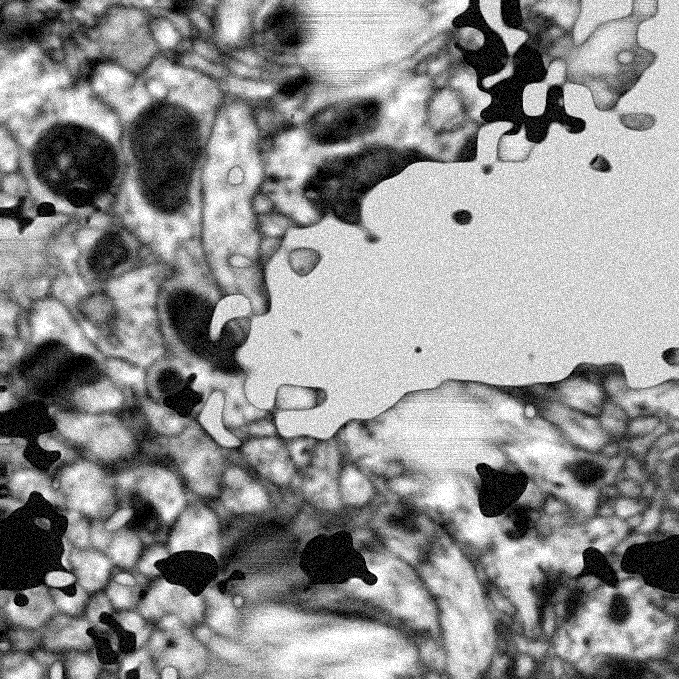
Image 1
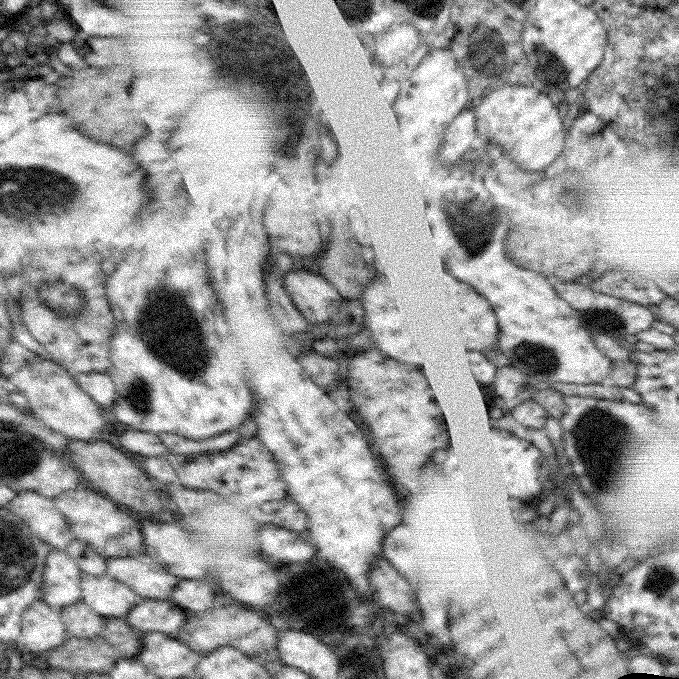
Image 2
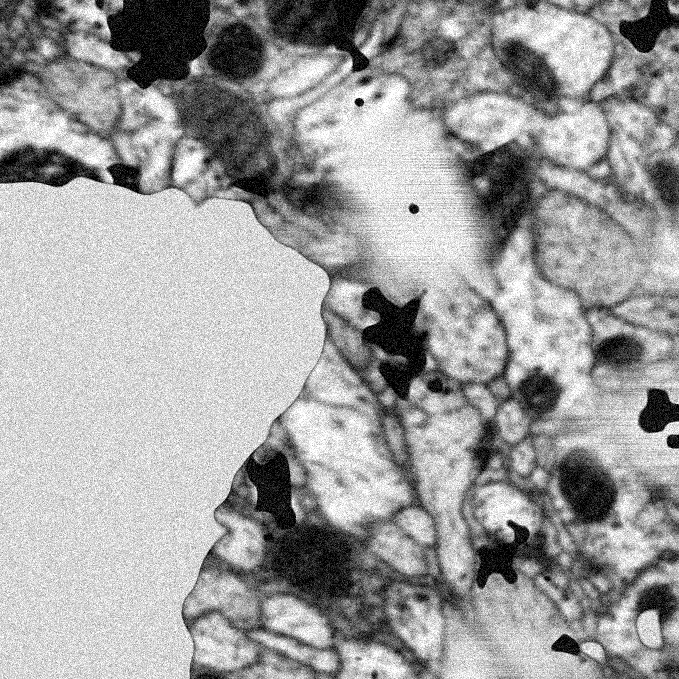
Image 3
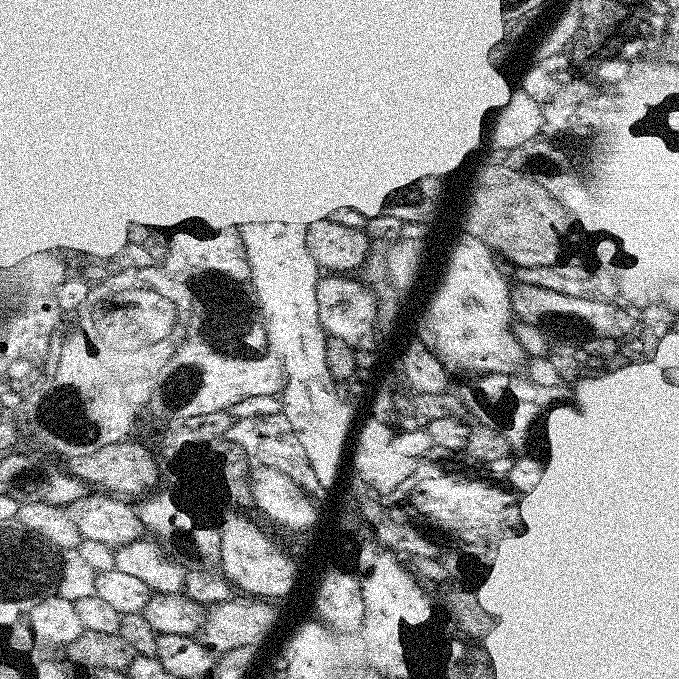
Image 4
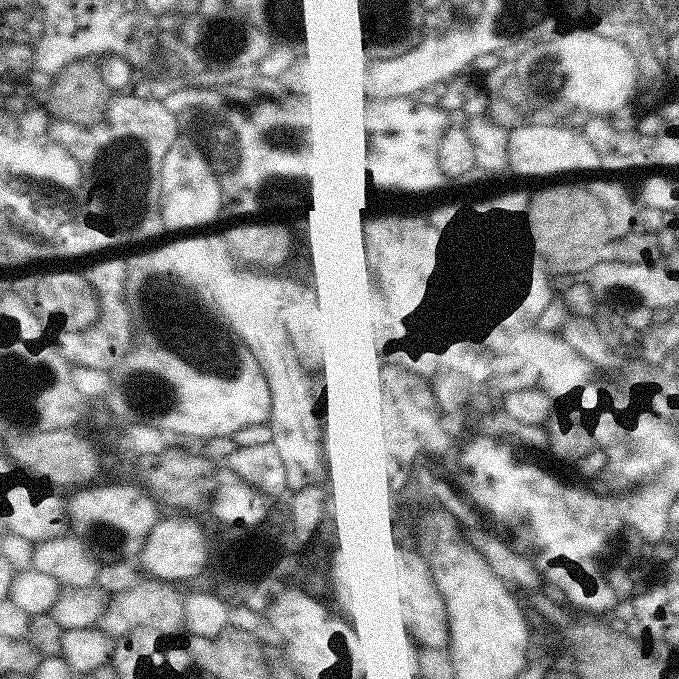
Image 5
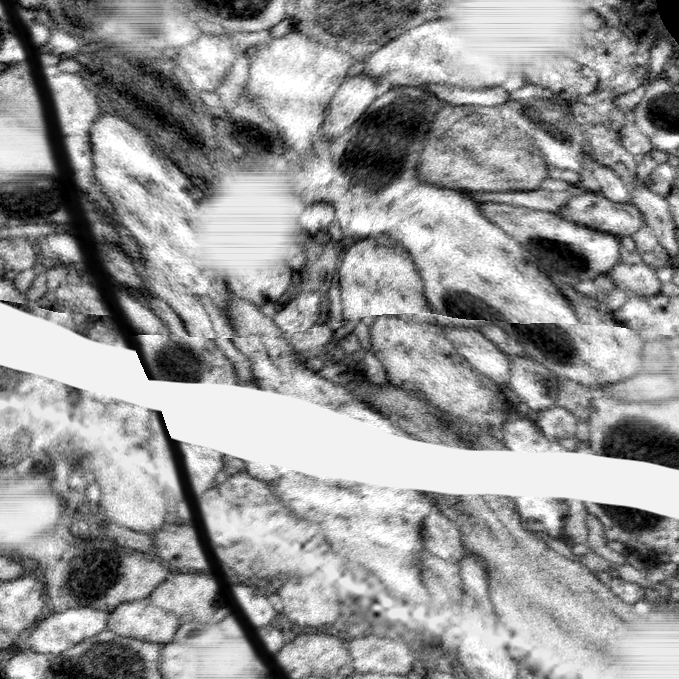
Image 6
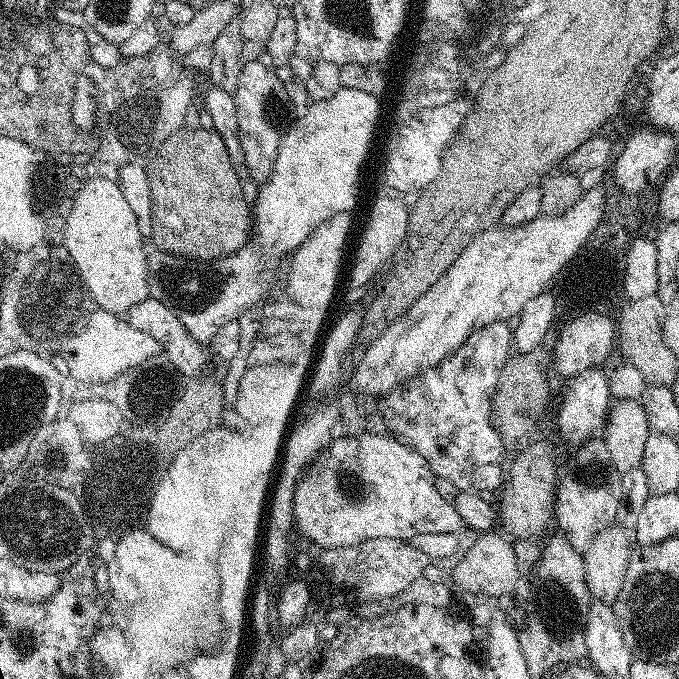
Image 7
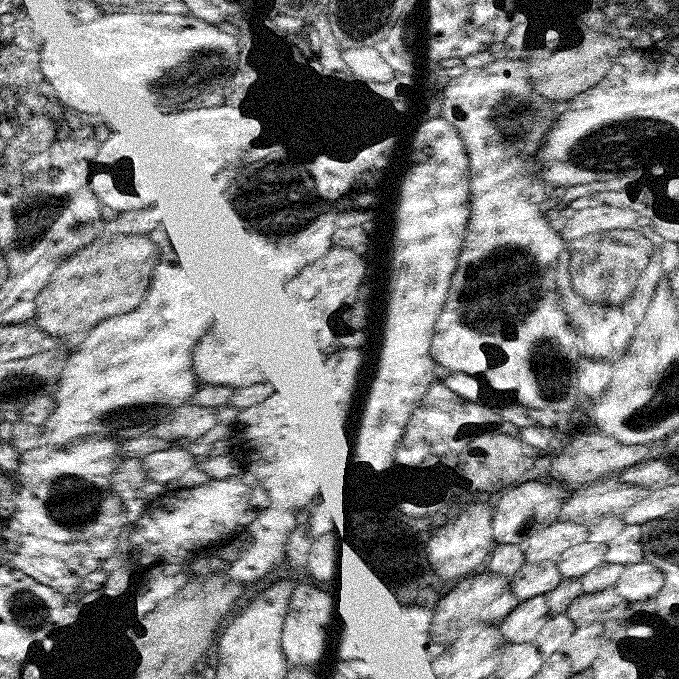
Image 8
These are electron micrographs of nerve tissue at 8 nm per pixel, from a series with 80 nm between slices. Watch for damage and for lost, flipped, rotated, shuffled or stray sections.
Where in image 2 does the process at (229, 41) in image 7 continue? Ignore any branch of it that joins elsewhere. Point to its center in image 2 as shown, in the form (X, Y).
(625, 285)

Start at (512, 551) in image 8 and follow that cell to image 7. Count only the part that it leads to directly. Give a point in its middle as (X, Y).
(625, 382)

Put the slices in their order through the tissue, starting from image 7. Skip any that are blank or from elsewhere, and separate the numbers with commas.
7, 6, 2, 3, 8, 4, 5, 1

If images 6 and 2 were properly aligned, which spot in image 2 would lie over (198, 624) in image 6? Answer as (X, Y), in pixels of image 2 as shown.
(92, 551)

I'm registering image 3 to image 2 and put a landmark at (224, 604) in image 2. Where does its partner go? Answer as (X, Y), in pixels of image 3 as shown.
(215, 572)

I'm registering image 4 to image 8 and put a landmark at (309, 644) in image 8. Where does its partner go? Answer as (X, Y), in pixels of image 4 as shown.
(345, 617)

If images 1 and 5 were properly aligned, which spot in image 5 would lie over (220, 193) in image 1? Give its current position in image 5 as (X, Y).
(181, 211)

